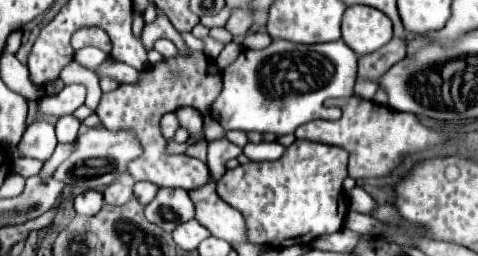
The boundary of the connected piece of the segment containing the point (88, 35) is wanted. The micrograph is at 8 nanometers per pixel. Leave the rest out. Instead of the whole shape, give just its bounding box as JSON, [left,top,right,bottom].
[71,27,111,54]

